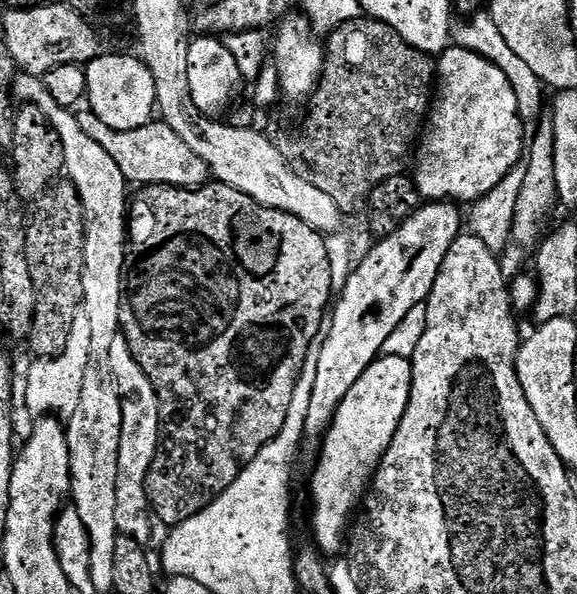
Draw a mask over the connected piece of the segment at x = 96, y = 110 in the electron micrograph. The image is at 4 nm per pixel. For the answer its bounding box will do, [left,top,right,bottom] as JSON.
[85,53,157,131]

